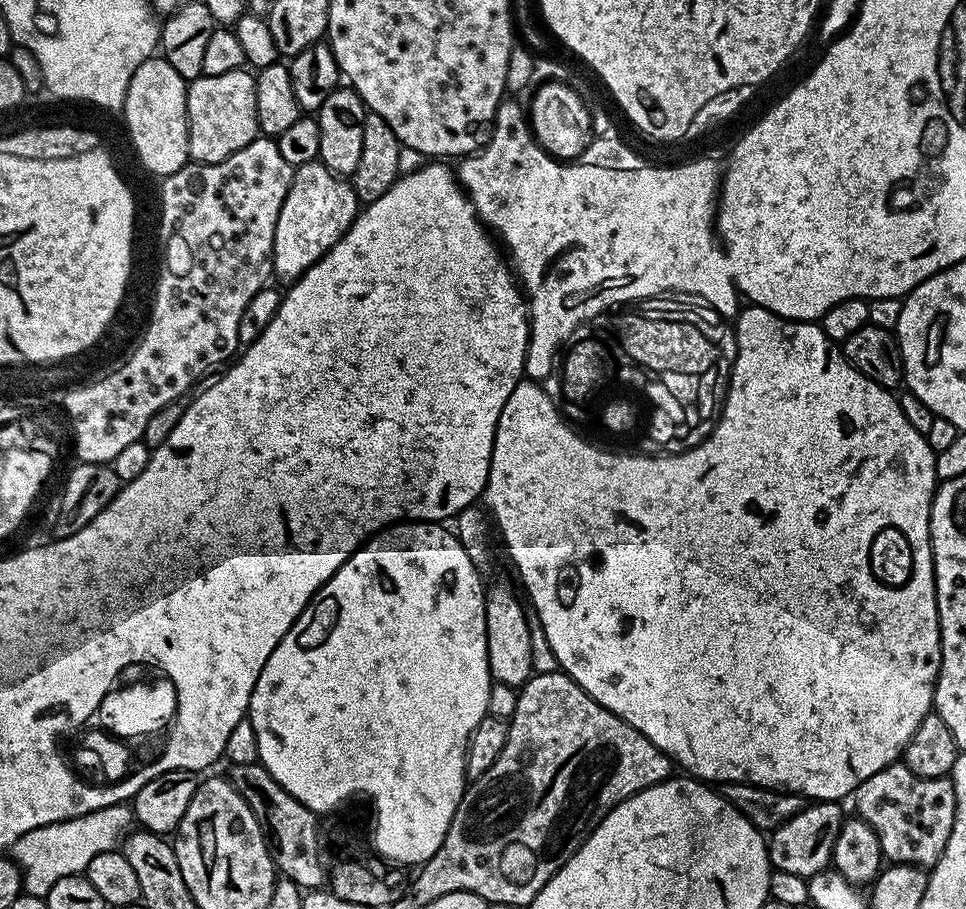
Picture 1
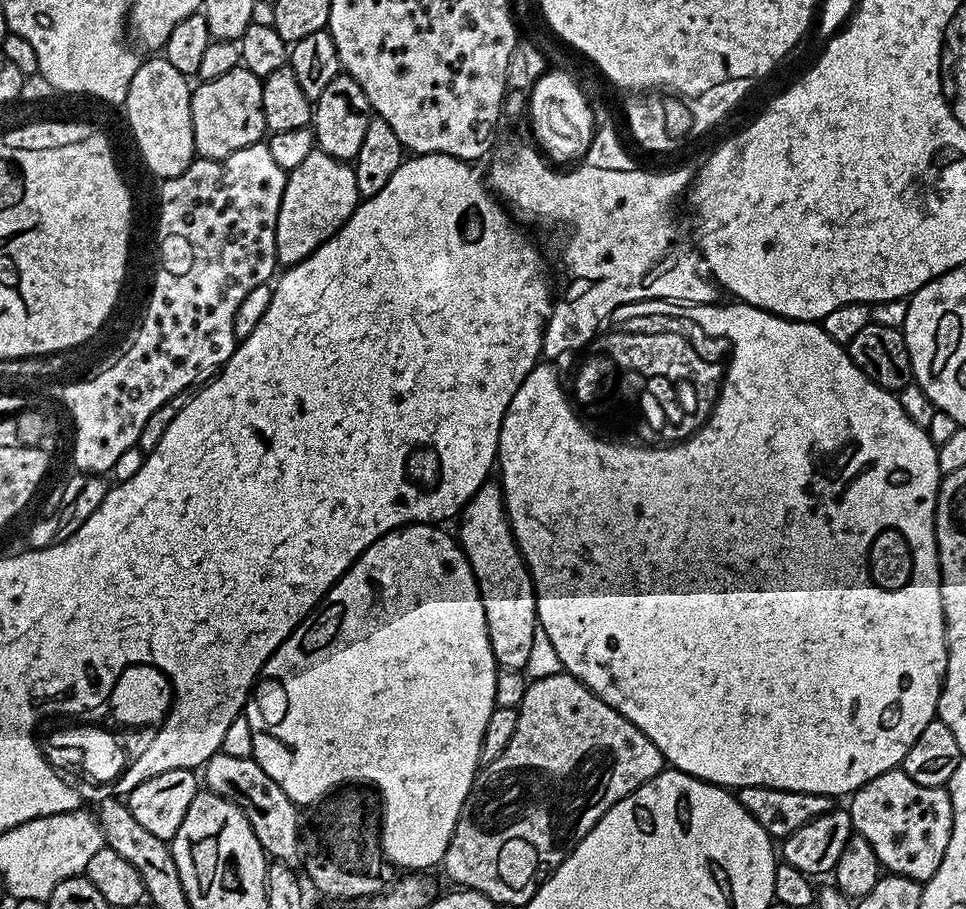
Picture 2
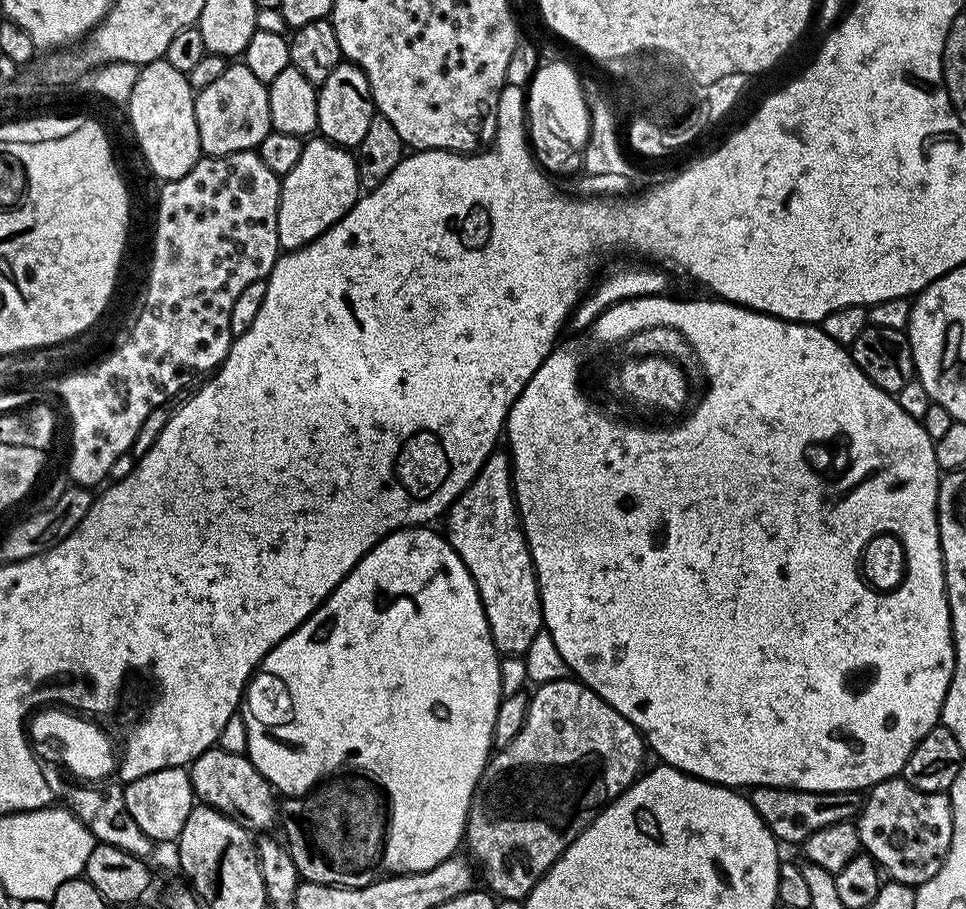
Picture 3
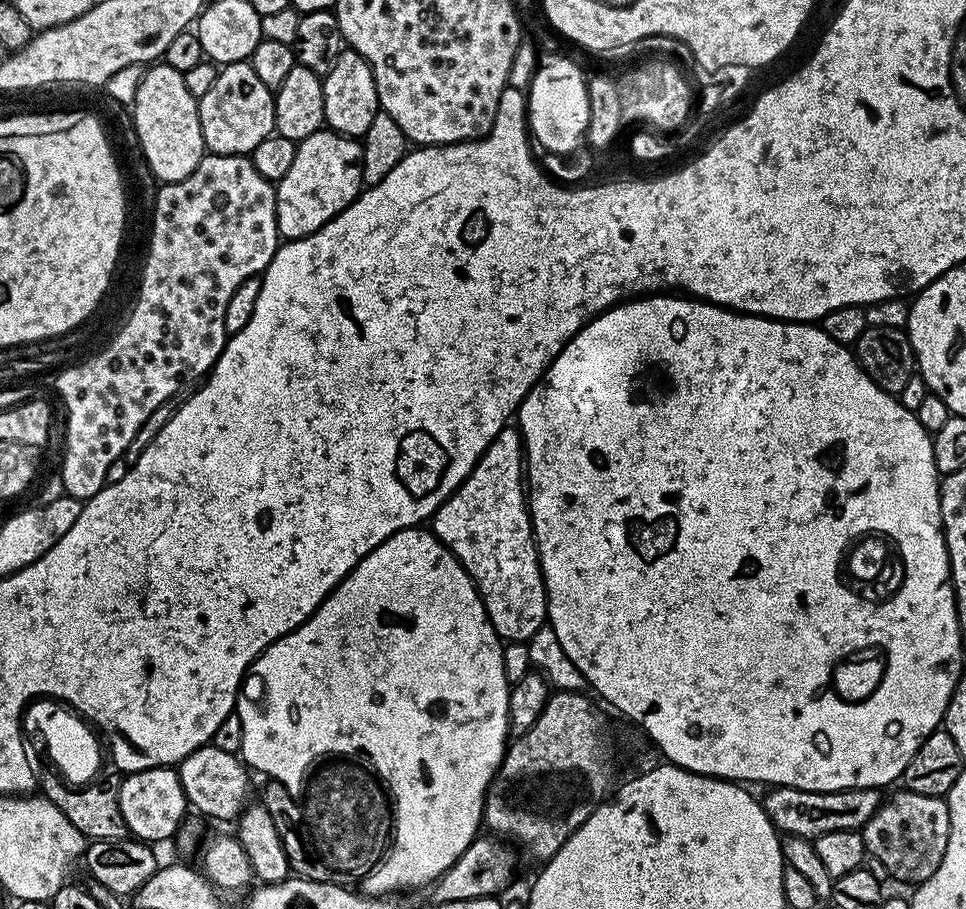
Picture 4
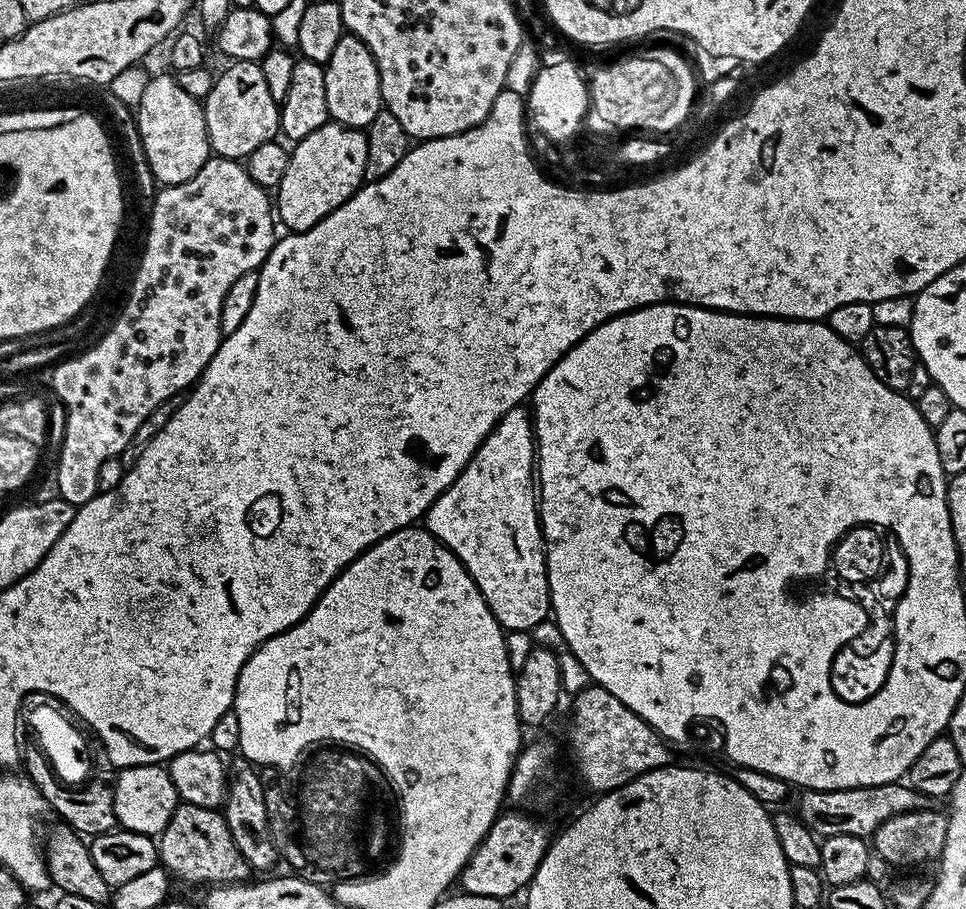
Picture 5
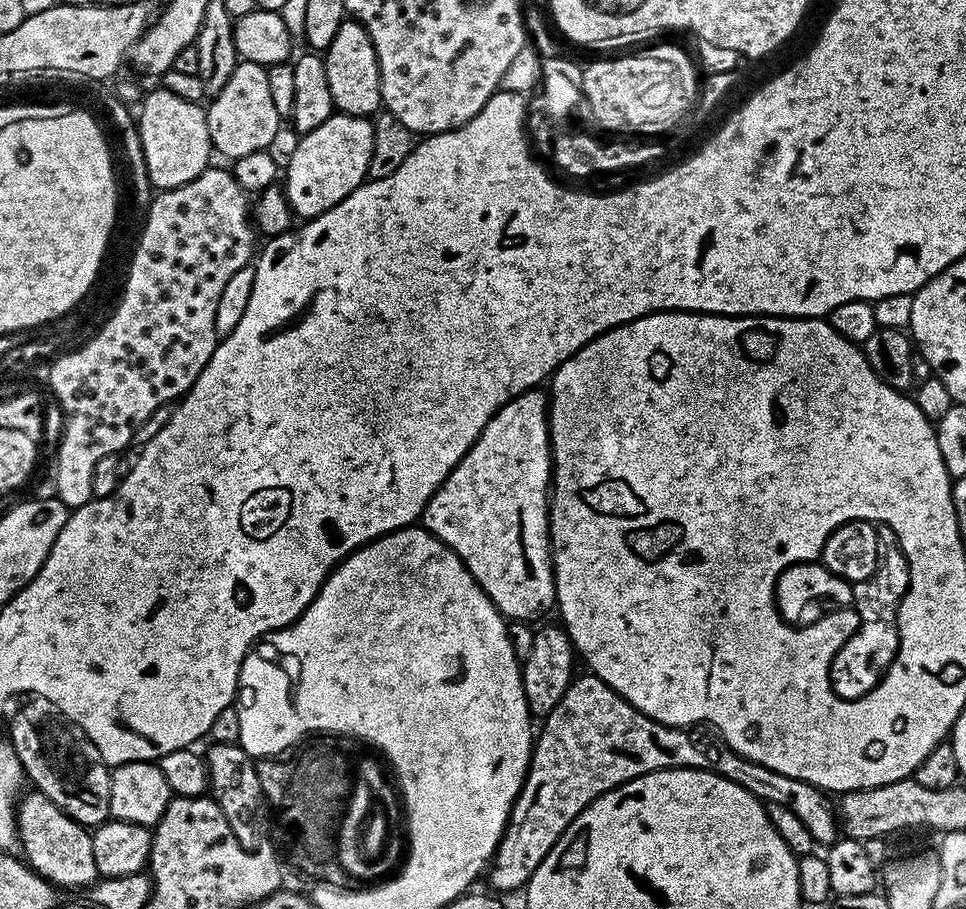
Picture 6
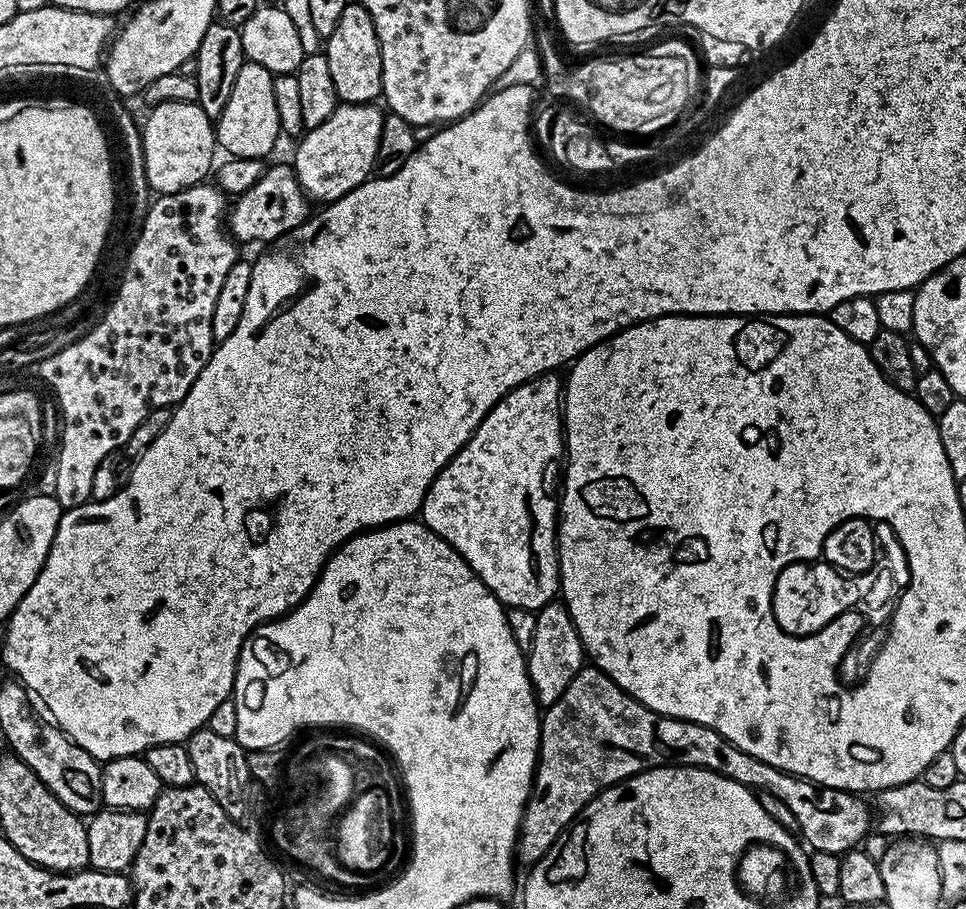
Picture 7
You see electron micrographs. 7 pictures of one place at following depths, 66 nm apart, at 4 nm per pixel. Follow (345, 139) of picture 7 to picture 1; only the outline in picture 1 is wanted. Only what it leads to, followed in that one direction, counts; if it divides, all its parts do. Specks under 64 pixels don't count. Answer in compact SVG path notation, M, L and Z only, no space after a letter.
M319 160L306 162L292 173L292 185L286 194L286 202L282 202L282 210L278 214L278 226L274 230L274 250L272 251L272 270L275 279L291 282L299 280L303 272L314 262L318 262L346 234L346 230L356 220L358 201L351 183L345 177L336 175Z

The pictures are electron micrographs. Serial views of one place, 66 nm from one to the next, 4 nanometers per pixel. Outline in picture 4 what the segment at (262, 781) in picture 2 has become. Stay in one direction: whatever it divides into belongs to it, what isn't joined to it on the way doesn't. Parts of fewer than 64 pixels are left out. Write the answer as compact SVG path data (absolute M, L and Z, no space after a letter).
M211 742L203 744L201 748L194 750L187 758L180 761L178 773L187 803L201 817L209 821L210 819L235 821L249 803L248 776L250 777L250 772L243 759L237 753L218 750Z

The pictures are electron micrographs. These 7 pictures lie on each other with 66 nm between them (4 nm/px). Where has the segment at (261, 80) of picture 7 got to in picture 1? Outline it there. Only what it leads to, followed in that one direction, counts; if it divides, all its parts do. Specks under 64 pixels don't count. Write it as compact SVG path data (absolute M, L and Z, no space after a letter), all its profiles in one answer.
M239 68L230 74L202 75L188 84L188 155L195 163L222 162L257 139L259 132L256 78L251 71Z

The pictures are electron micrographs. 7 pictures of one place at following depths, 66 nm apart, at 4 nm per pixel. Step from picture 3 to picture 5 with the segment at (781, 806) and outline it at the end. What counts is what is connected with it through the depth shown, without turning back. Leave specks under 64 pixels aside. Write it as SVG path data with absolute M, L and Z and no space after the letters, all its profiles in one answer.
M907 783L879 784L878 786L858 786L857 788L839 788L829 792L804 790L799 793L800 801L794 807L800 821L815 832L817 837L834 834L854 834L870 838L882 822L894 818L894 814L912 812L925 807L926 797L908 787Z

